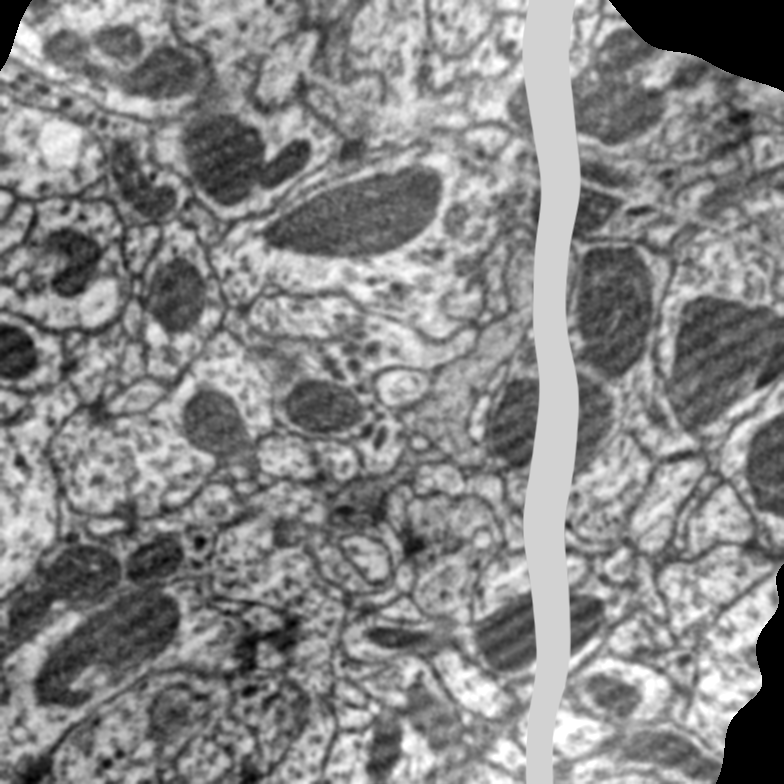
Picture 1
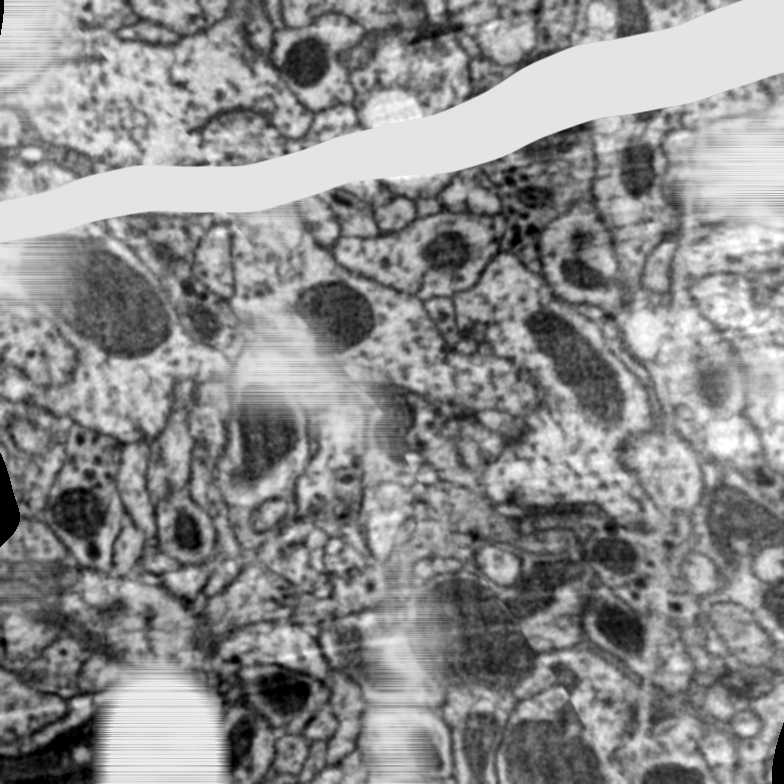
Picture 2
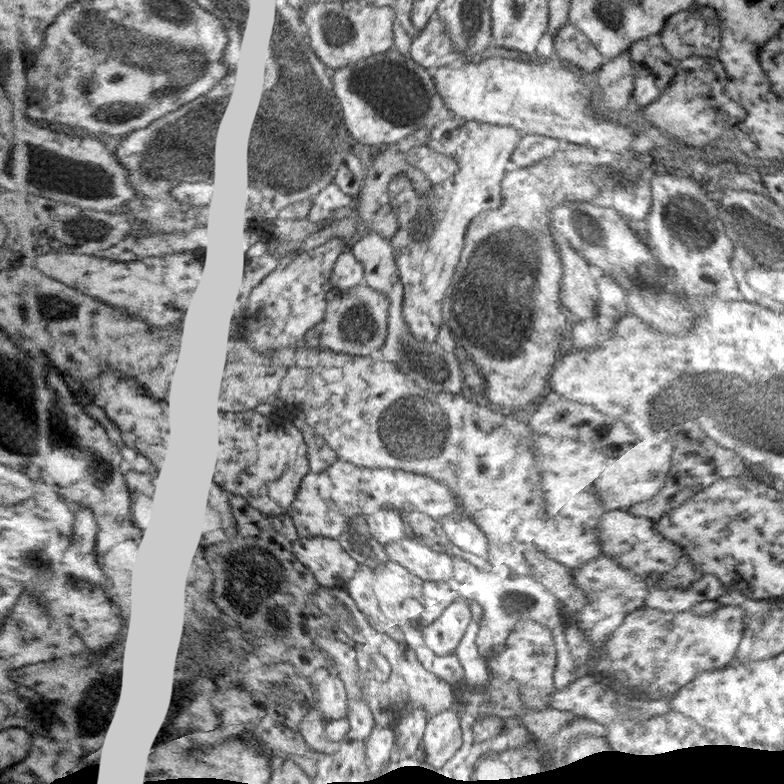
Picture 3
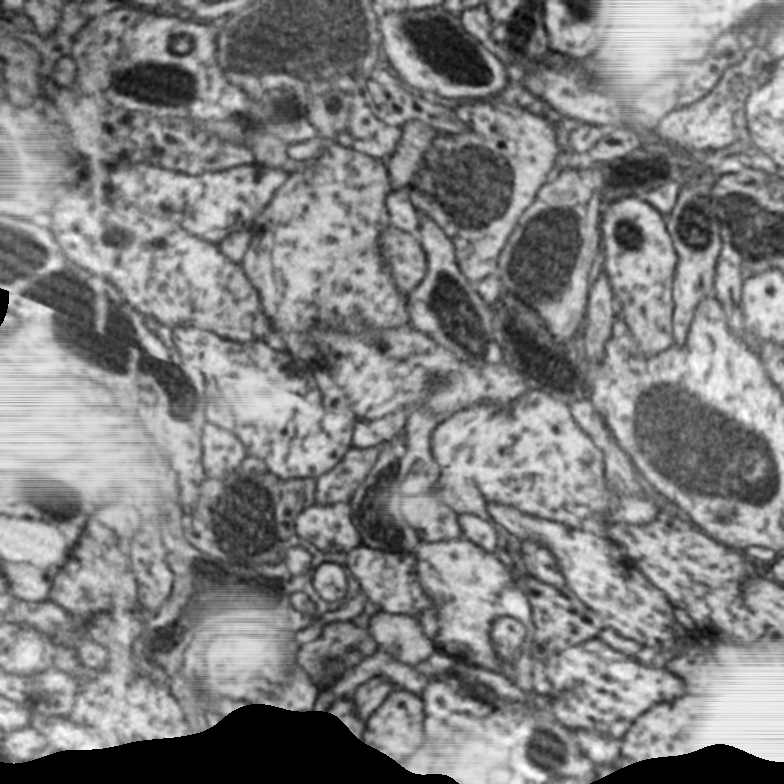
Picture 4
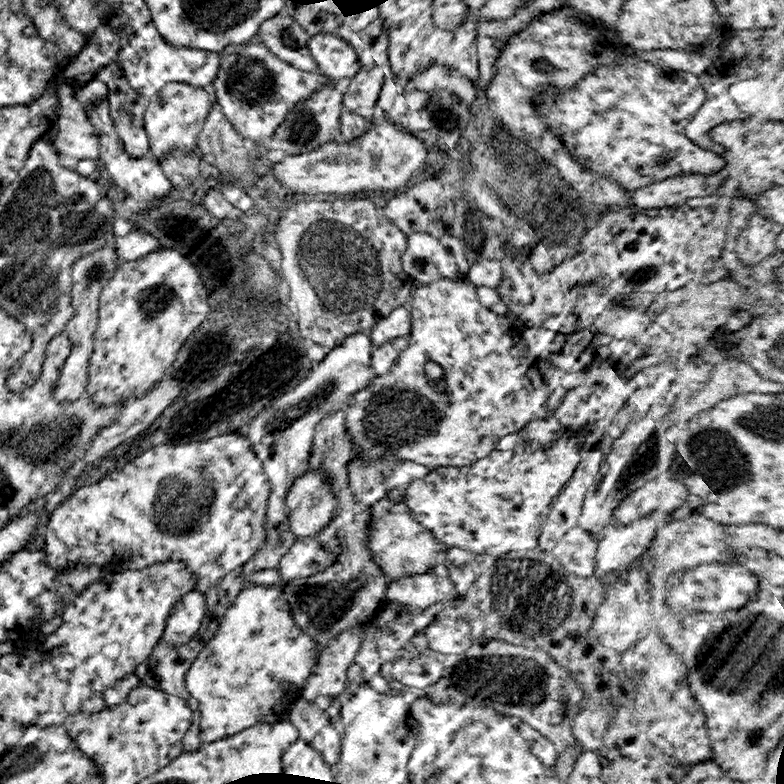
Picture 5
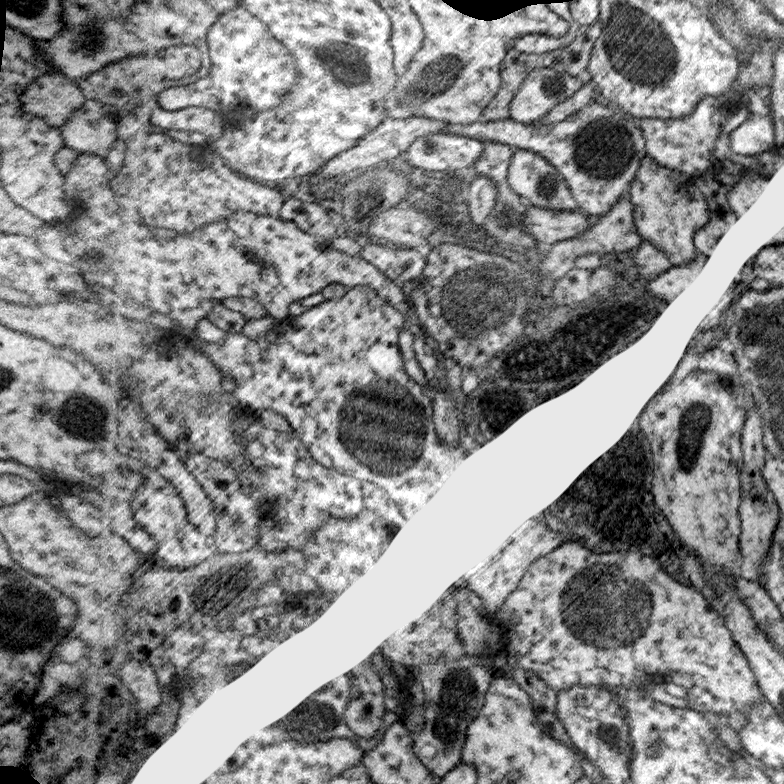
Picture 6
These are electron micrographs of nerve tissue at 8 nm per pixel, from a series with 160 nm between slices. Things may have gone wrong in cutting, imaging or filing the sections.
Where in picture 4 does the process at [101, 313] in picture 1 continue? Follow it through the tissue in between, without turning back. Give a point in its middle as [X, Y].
[389, 580]

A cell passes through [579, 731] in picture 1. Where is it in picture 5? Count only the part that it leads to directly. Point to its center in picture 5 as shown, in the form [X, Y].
[255, 89]

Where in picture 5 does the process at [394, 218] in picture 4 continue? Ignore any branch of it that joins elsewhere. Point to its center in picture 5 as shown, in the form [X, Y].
[398, 323]

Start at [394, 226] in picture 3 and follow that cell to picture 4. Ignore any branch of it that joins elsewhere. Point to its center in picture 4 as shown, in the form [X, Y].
[404, 163]

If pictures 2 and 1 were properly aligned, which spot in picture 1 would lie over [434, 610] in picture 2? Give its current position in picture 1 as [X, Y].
[511, 444]

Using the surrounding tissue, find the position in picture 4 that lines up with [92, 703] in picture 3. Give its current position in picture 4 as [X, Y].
[135, 662]

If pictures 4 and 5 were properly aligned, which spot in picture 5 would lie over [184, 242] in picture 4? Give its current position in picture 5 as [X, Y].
[590, 382]

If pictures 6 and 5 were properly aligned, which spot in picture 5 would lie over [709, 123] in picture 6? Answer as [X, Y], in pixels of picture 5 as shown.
[146, 41]

